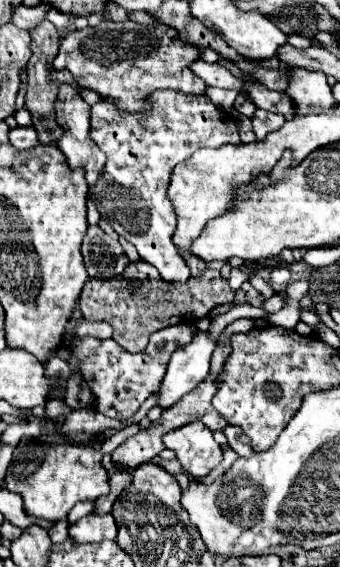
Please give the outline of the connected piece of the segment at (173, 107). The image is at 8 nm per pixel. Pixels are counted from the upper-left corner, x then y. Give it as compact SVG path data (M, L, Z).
M157 91L153 109L147 113L127 113L115 107L115 103L101 99L91 107L91 139L107 157L99 181L89 189L89 199L101 217L135 245L141 259L157 267L165 281L187 281L191 275L189 267L171 241L177 221L167 197L169 177L175 165L185 161L199 147L241 143L233 117L215 107L207 95Z

